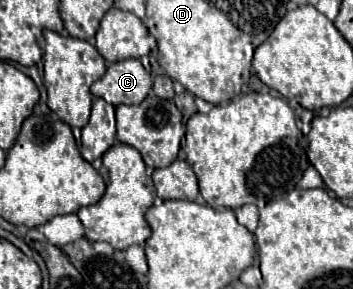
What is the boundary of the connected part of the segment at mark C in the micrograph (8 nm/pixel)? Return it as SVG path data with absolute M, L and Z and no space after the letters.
M123 59L107 67L105 75L91 85L91 93L111 105L137 105L147 97L151 87L153 77L141 65L141 61Z

